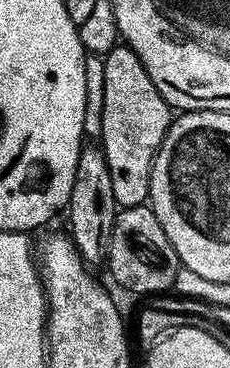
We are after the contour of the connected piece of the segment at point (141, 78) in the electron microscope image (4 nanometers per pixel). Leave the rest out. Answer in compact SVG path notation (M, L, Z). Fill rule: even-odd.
M117 45L115 49L103 56L103 60L106 81L105 97L102 102L102 133L98 143L105 155L106 165L109 166L117 208L142 206L149 202L148 190L152 176L152 162L156 156L156 150L160 148L166 137L168 126L172 124L174 111L168 106L162 93L158 93L154 81L150 81L150 73L146 73L142 61L138 61L138 53L134 53L126 45Z

